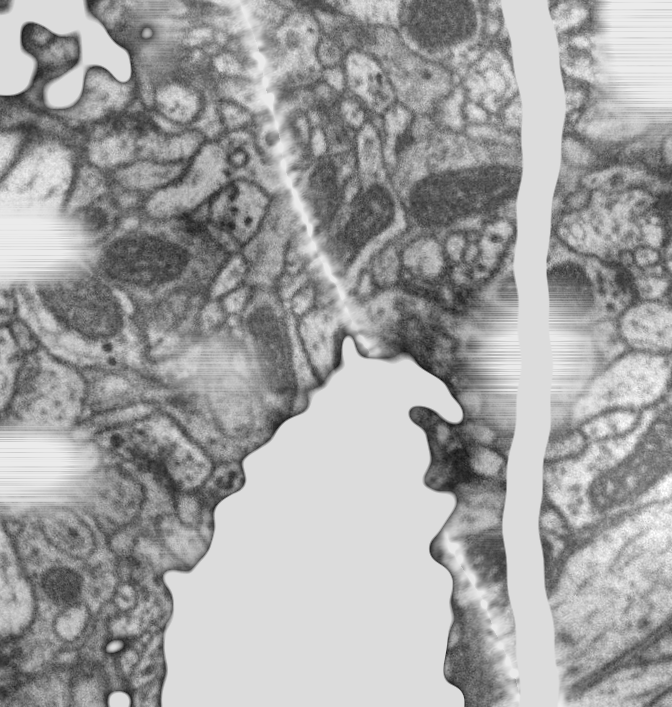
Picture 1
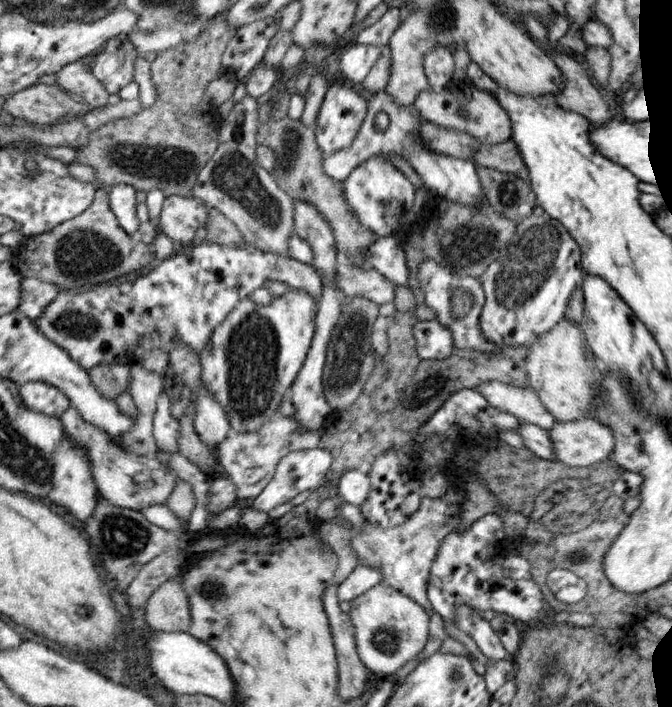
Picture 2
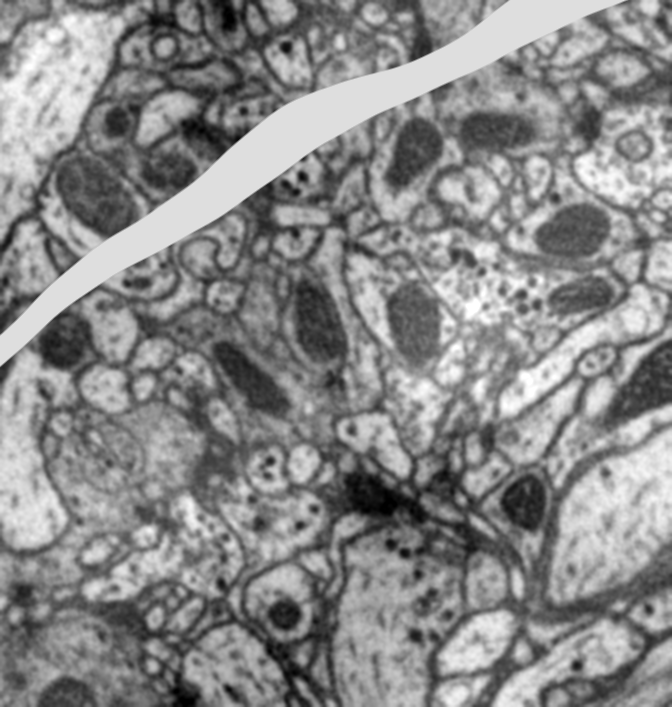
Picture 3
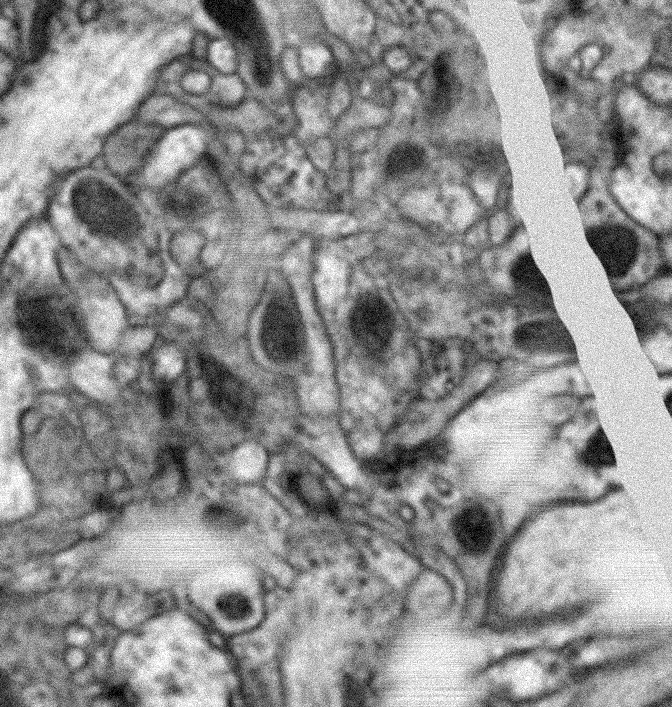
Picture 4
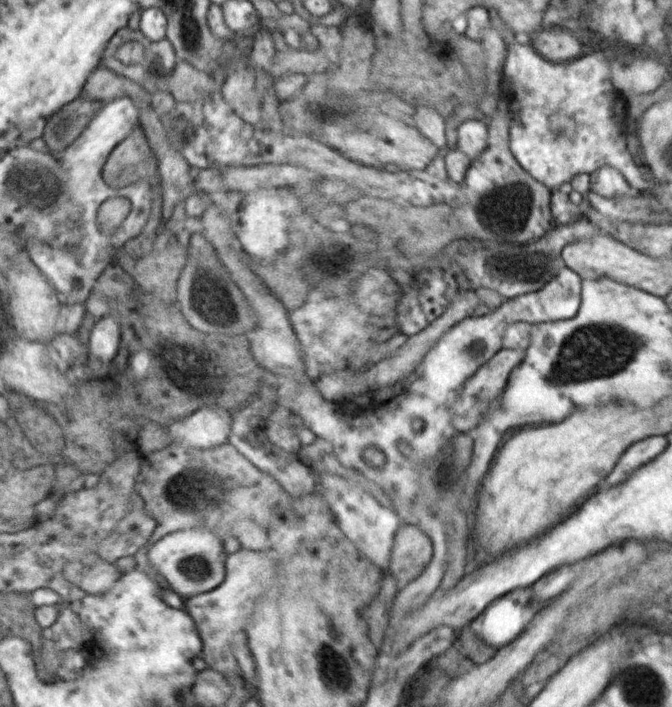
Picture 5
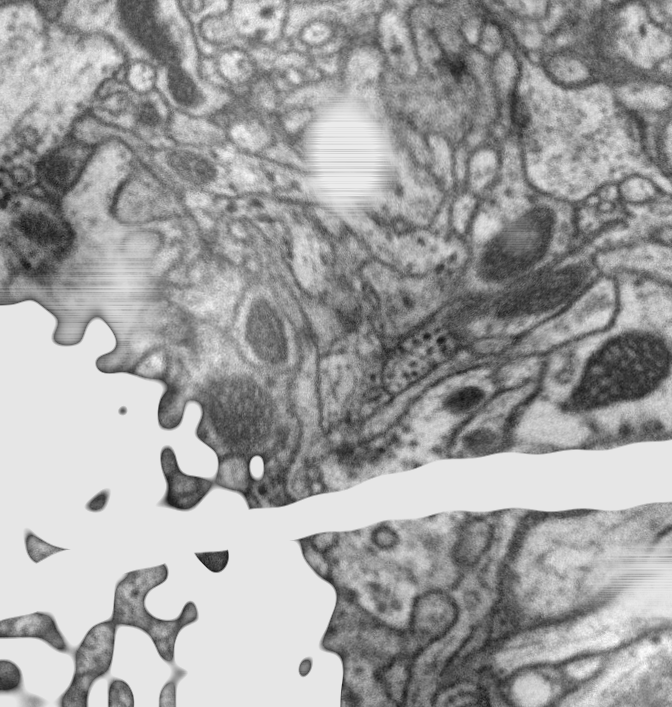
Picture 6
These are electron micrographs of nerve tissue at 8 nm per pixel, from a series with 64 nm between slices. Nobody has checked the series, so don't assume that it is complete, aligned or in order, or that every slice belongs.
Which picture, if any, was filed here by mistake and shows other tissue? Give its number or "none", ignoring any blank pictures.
none

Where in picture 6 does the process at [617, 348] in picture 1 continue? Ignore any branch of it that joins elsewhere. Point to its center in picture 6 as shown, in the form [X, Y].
[662, 211]

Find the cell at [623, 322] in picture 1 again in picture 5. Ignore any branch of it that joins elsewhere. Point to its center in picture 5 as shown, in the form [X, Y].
[599, 257]

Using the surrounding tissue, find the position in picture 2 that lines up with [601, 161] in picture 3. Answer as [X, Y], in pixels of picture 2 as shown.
[62, 188]

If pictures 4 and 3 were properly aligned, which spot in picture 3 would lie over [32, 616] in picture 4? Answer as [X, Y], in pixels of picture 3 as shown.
[101, 629]

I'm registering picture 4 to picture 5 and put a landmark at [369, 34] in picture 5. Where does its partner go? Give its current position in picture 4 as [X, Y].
[444, 88]

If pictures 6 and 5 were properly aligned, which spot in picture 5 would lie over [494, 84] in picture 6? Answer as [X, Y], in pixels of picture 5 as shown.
[481, 66]

